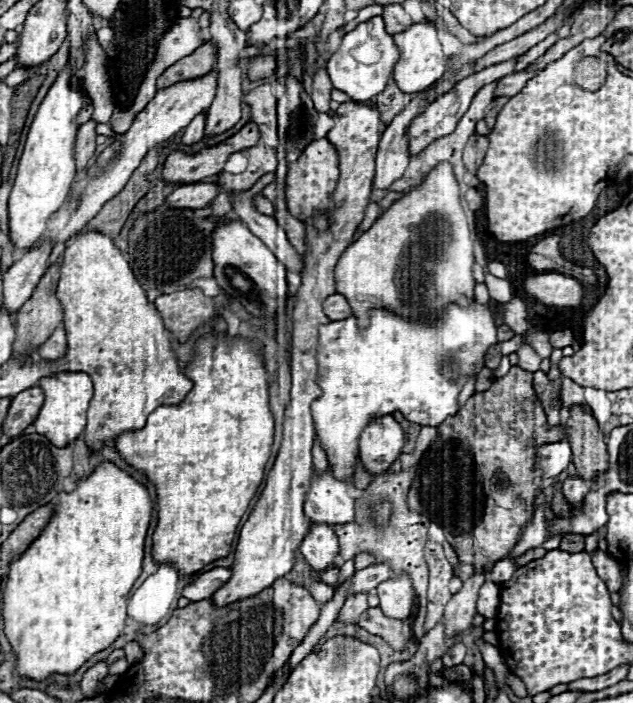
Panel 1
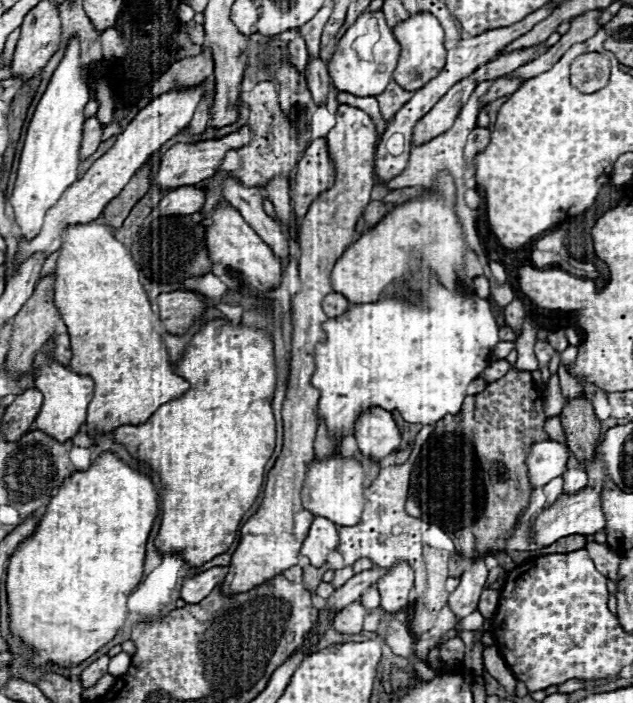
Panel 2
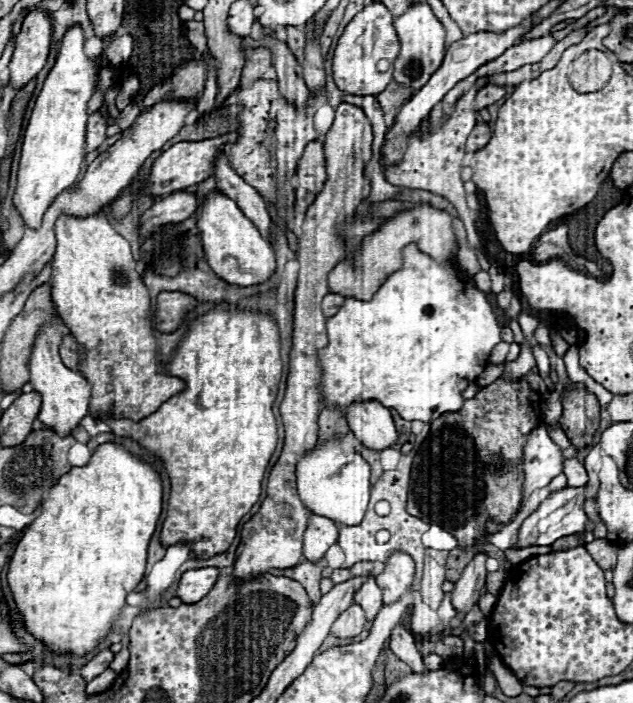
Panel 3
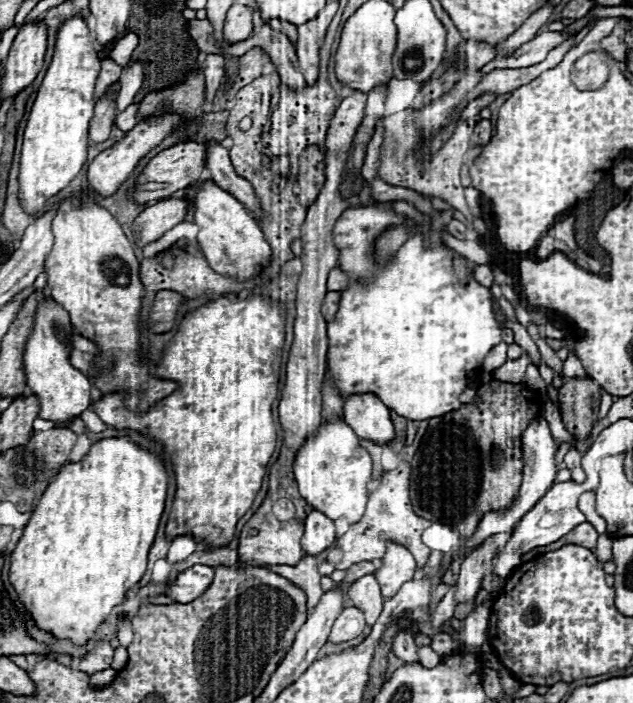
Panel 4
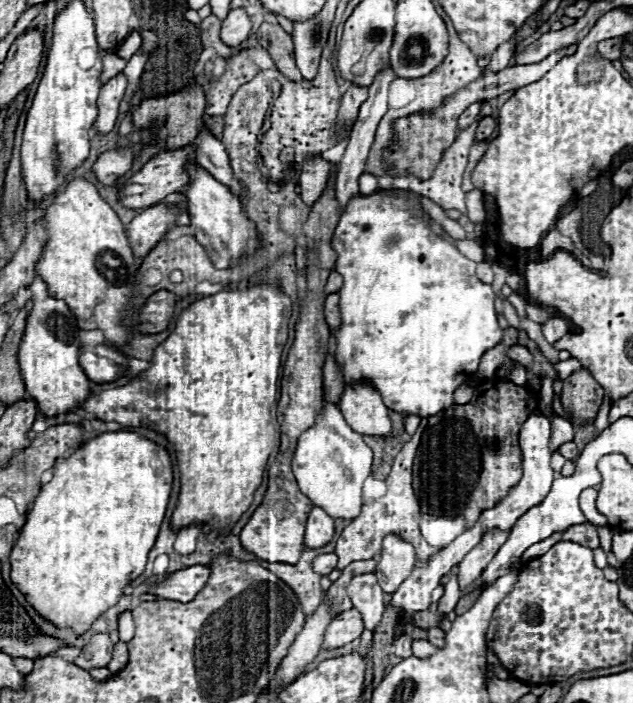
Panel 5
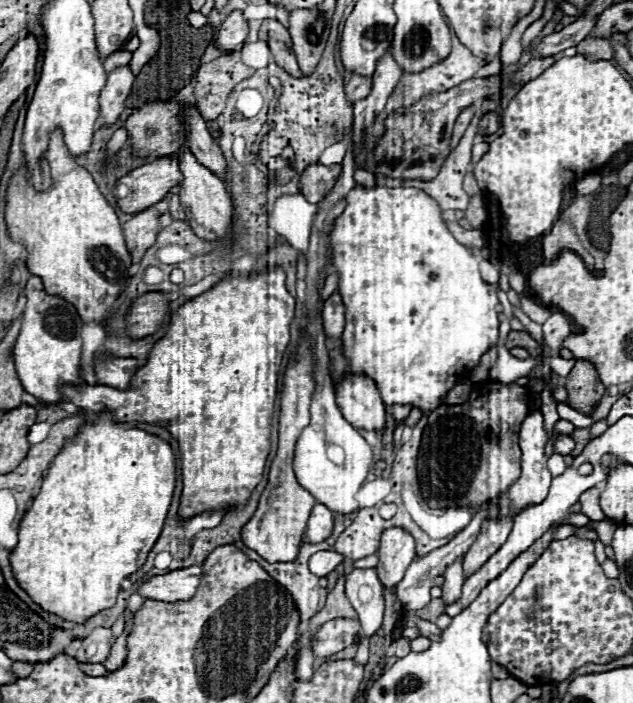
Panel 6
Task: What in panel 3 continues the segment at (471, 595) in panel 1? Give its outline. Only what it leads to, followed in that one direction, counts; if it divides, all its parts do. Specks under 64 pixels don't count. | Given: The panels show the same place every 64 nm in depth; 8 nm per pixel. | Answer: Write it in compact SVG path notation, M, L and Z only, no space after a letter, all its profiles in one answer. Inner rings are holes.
M480 552L472 558L472 562L464 568L460 580L456 582L456 588L450 592L450 598L452 598L452 606L458 610L458 612L470 612L474 604L478 604L478 598L482 594L482 588L486 584L486 554Z

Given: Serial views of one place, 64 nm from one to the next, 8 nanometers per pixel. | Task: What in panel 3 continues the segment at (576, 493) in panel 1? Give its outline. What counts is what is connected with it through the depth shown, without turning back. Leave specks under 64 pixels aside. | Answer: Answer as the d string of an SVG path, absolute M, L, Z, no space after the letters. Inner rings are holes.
M578 456L564 460L564 474L568 478L568 486L584 486L588 482L584 464L580 462Z

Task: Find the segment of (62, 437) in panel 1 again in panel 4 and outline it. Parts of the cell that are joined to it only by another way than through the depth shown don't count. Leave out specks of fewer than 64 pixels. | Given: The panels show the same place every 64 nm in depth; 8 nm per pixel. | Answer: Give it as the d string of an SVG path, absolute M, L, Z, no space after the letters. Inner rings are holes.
M46 298L38 308L34 330L24 350L24 370L28 376L28 388L32 390L32 394L40 398L38 416L42 420L56 422L58 426L68 426L68 422L78 418L84 410L88 410L92 402L90 400L92 384L88 376L72 368L68 360L70 350L72 350L72 338L74 338L74 328L70 324L68 314L52 298Z

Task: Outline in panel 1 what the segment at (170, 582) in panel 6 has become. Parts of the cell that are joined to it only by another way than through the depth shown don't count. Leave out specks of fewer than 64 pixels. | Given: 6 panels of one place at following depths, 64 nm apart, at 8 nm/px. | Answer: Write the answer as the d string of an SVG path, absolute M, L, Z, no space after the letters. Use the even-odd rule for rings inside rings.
M214 568L210 572L204 572L202 576L198 576L192 584L188 584L182 592L184 598L188 598L190 602L198 602L198 600L206 600L210 598L220 586L224 586L224 582L228 582L228 578L232 576L230 568Z

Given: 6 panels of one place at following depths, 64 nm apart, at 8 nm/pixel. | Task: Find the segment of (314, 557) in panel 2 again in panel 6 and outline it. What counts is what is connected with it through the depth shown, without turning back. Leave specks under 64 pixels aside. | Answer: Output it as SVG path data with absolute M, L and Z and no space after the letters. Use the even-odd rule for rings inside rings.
M316 504L310 512L310 518L308 518L308 526L306 526L306 542L312 542L312 544L318 544L318 542L324 542L330 532L332 532L332 512L322 506L322 504Z

